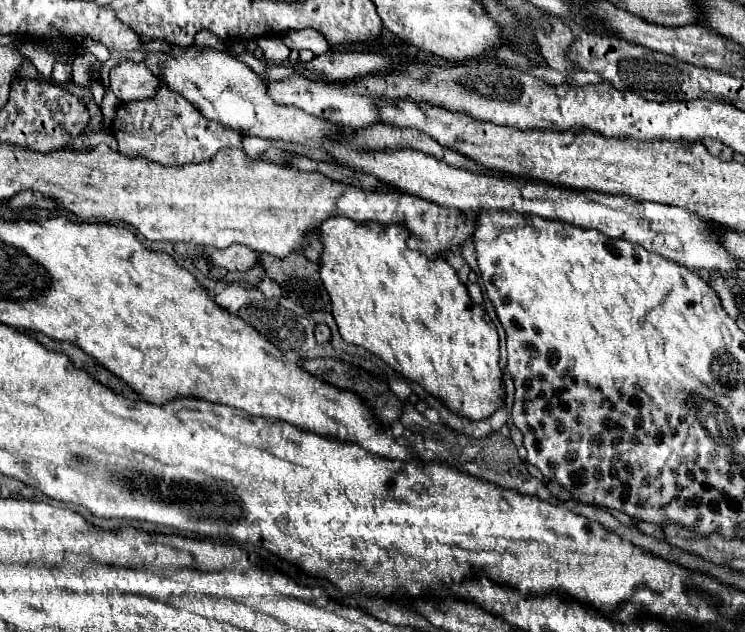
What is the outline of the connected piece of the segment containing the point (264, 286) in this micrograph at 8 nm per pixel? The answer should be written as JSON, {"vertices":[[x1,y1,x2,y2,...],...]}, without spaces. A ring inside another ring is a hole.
{"vertices":[[264,278,260,284,258,284,260,292,266,296,266,298,274,298,274,296,282,296,282,290,280,286,276,286,276,282,272,282,270,278]]}

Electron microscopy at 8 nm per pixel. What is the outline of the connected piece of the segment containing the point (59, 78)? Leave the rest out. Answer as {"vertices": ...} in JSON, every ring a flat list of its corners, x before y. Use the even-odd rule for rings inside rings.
{"vertices":[[56,61,52,71,52,78,56,83,67,83,72,78,72,67,69,64,64,64]]}

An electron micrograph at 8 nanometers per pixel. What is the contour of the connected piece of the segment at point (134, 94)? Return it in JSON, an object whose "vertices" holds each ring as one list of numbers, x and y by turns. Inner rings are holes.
{"vertices":[[124,60,110,68,110,86,108,90,116,94,120,102,140,100,156,94,156,78,152,78,150,70,140,62]]}

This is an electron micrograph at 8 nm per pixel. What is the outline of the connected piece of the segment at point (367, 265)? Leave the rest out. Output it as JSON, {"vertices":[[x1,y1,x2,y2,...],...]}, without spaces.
{"vertices":[[336,216,336,218,328,218,320,224,318,228,318,238,322,242,322,254,320,254,320,280,324,282,326,286,326,292,330,296,330,302,332,302,332,316,338,324,338,330,340,330,340,336,350,342,350,344,356,344,356,346,362,346,366,350,370,350,372,354,380,356,388,366,392,366,396,372,400,372,402,376,418,382,426,392,430,392,432,396,440,398,452,412,456,414,462,414,462,416,470,416,472,420,480,420,480,418,486,418,490,414,494,414,494,410,498,410,502,404,504,404,504,384,502,384,502,370,498,368,498,334,496,334,496,326,494,322,488,318,488,314,484,312,482,306,474,304,472,298,468,296,468,290,466,286,458,280,458,274,456,270,446,262,446,258,442,254,436,254,434,258,426,256,424,252,420,250,410,250,408,248,408,236,410,232,402,226,402,224,392,224,392,226,380,226,376,222,366,222,366,224,360,224,360,222,352,222,348,220,346,216]]}

